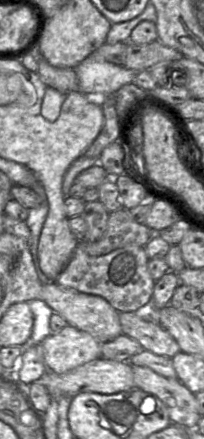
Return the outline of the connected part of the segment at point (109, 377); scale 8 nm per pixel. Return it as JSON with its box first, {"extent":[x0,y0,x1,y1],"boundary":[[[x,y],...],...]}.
{"extent":[37,358,135,399],"boundary":[[[98,358],[63,374],[47,371],[37,382],[44,385],[52,399],[63,396],[74,397],[80,393],[115,394],[135,388],[132,365]]]}

